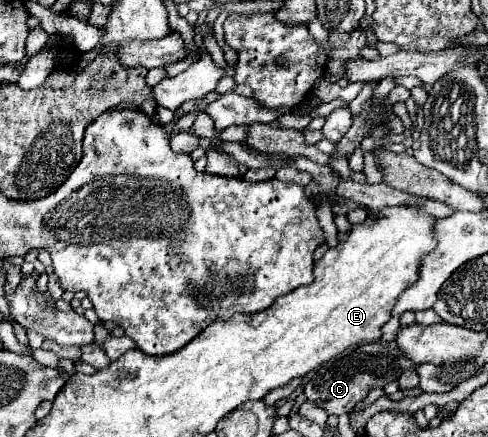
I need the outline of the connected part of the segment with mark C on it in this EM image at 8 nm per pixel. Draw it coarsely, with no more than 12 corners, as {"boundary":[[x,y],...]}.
{"boundary":[[392,342],[322,364],[304,394],[328,414],[354,410],[414,362]]}

